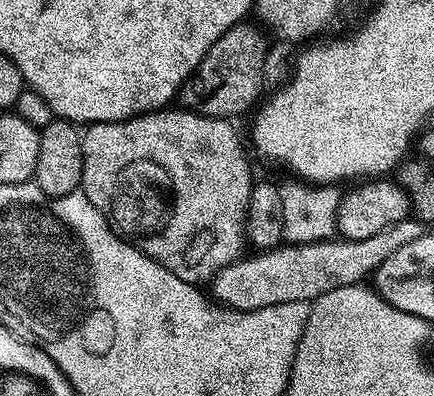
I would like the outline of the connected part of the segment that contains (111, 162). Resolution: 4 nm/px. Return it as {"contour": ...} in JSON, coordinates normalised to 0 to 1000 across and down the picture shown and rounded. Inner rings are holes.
{"contour":[[[366,278],[339,283],[332,293],[306,293],[302,303],[270,303],[256,313],[210,313],[196,326],[189,346],[189,386],[194,389],[194,429],[184,467],[187,492],[198,495],[230,530],[256,568],[267,571],[270,583],[311,626],[320,626],[336,646],[346,646],[369,672],[396,682],[406,702],[415,702],[435,717],[459,722],[491,710],[495,692],[516,682],[516,672],[537,667],[560,644],[558,614],[569,614],[567,548],[576,530],[576,414],[567,407],[567,384],[558,376],[558,354],[548,333],[537,323],[532,306],[500,293],[463,293],[449,283],[408,278]]]}

